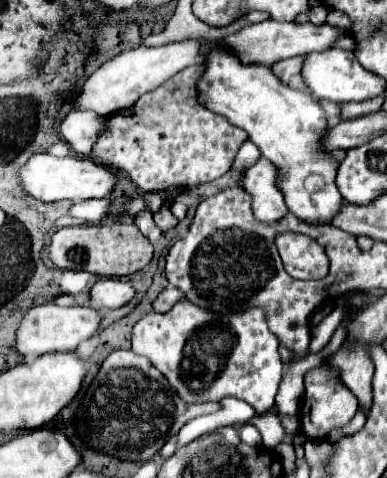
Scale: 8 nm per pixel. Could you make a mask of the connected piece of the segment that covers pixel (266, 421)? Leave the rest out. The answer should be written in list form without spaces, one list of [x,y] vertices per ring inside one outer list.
[[[277,406],[270,409],[264,416],[254,416],[250,420],[250,424],[254,424],[262,437],[262,445],[267,448],[267,445],[278,445],[285,437],[285,431],[281,421],[277,416]]]

